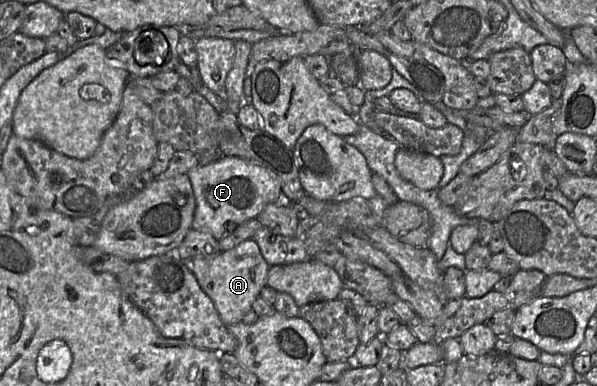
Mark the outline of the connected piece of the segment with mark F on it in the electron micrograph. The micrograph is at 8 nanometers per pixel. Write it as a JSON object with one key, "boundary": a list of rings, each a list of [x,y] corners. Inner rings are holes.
{"boundary":[[[221,156],[187,174],[196,200],[192,228],[208,232],[218,241],[242,223],[257,218],[268,204],[282,199],[279,178],[269,169],[241,157]]]}

